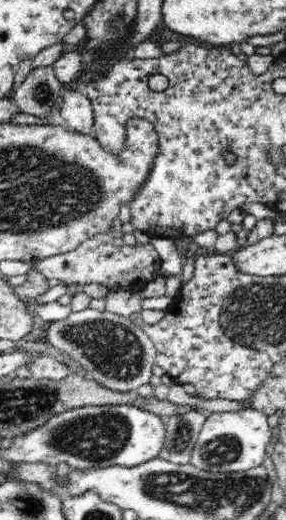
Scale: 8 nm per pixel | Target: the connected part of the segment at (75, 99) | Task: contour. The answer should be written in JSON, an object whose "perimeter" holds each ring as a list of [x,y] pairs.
{"perimeter":[[[69,88],[65,89],[61,97],[64,99],[59,111],[70,129],[78,133],[92,134],[94,113],[90,99],[77,90]]]}

